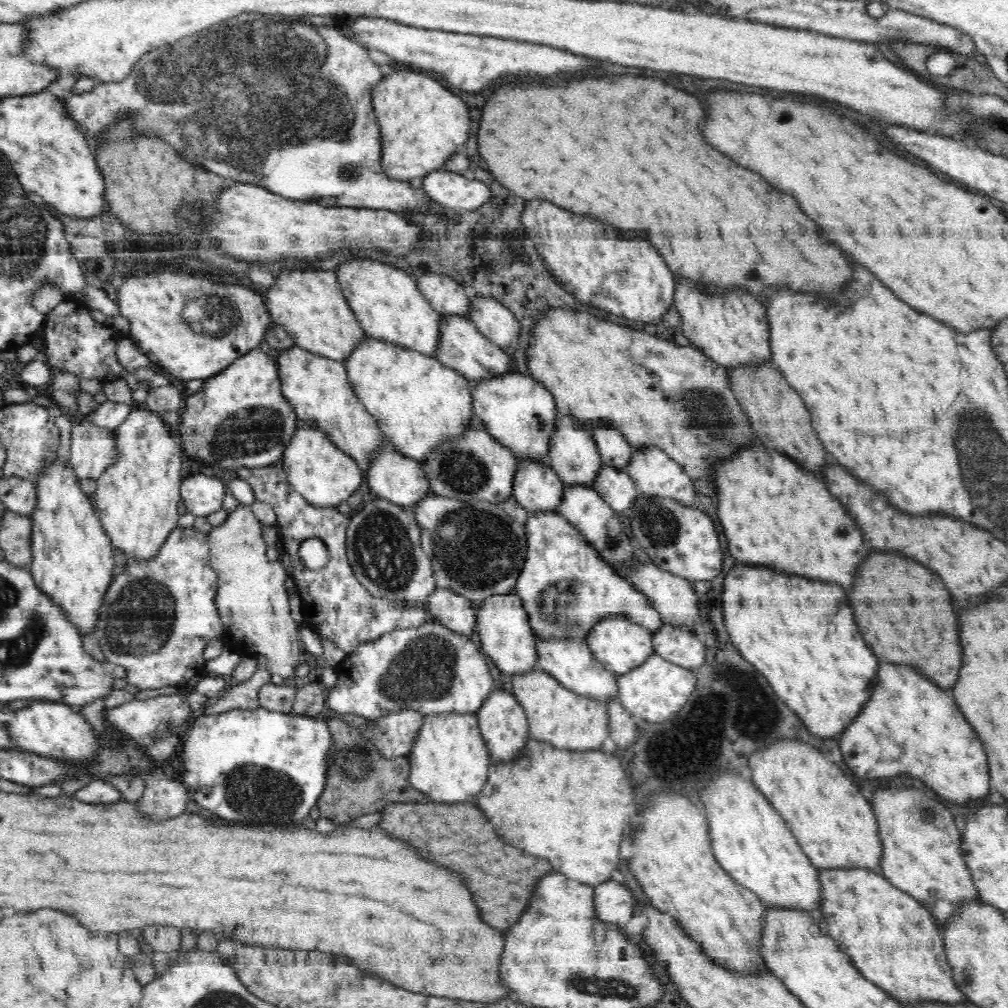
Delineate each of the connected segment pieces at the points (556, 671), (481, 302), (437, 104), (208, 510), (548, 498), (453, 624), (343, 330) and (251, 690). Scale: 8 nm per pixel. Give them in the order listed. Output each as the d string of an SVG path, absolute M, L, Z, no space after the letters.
M535 637L537 648L537 664L542 671L550 673L559 683L563 683L576 694L585 695L591 699L600 699L608 704L617 699L617 674L610 672L599 663L586 640L582 639L541 639Z
M480 295L470 300L468 318L483 336L506 351L512 340L518 338L520 326L516 318L506 306L492 298Z
M404 68L404 72L398 72L394 76L383 78L379 83L370 88L373 112L376 115L380 138L383 139L383 171L391 179L407 179L411 181L416 177L424 177L429 172L444 168L446 162L462 150L462 144L468 140L468 128L470 128L470 114L464 104L464 100L456 94L446 90L434 76L426 76L426 72L410 72L410 68Z
M192 476L182 482L182 500L187 512L194 516L205 516L222 509L226 496L225 480L210 476Z
M520 456L512 495L528 512L558 511L565 483L547 463Z
M436 586L428 595L426 609L429 618L443 624L448 629L467 635L476 634L476 613L477 608L473 602L464 596Z
M284 270L266 292L266 309L273 322L290 334L295 346L341 363L366 336L336 285L336 272Z
M264 665L258 666L258 670L252 674L250 680L242 684L229 684L225 688L220 700L216 704L203 708L204 715L218 715L234 709L252 710L259 707L259 690L261 686L271 682L271 673Z

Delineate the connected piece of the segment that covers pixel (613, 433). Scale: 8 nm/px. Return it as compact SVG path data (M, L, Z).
M596 422L591 431L602 464L618 469L628 466L633 455L633 447L619 430L610 426L610 423Z

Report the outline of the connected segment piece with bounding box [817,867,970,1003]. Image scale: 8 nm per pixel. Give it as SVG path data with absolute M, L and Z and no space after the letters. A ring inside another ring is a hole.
M867 867L818 868L817 876L821 885L820 915L823 928L837 942L840 950L848 954L860 974L888 991L900 1003L916 1003L918 1000L970 1002L953 981L945 956L942 929L936 924L931 911L912 895L899 890L880 872Z

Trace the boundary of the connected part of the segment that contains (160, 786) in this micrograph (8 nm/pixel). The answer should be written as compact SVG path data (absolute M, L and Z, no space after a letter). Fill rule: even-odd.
M159 766L143 778L146 790L138 799L138 812L152 820L176 818L190 810L191 798L182 782L174 782Z

